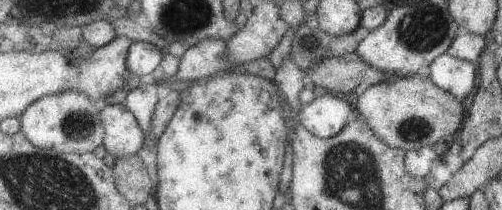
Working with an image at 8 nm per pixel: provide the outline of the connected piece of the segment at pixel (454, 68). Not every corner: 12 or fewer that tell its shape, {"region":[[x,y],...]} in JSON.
{"region":[[441,54],[428,78],[453,98],[473,90],[475,66]]}

